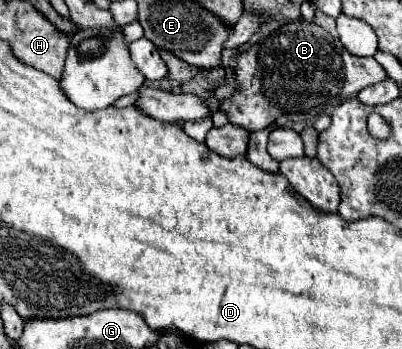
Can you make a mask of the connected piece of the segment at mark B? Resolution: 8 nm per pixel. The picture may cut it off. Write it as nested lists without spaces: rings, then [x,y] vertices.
[[[288,22],[238,54],[234,78],[236,92],[222,100],[218,108],[228,114],[230,124],[256,132],[270,126],[278,116],[288,116],[292,122],[314,122],[318,116],[330,114],[330,108],[340,106],[346,98],[354,98],[362,88],[382,82],[386,70],[374,58],[350,54],[338,38],[318,24]]]

